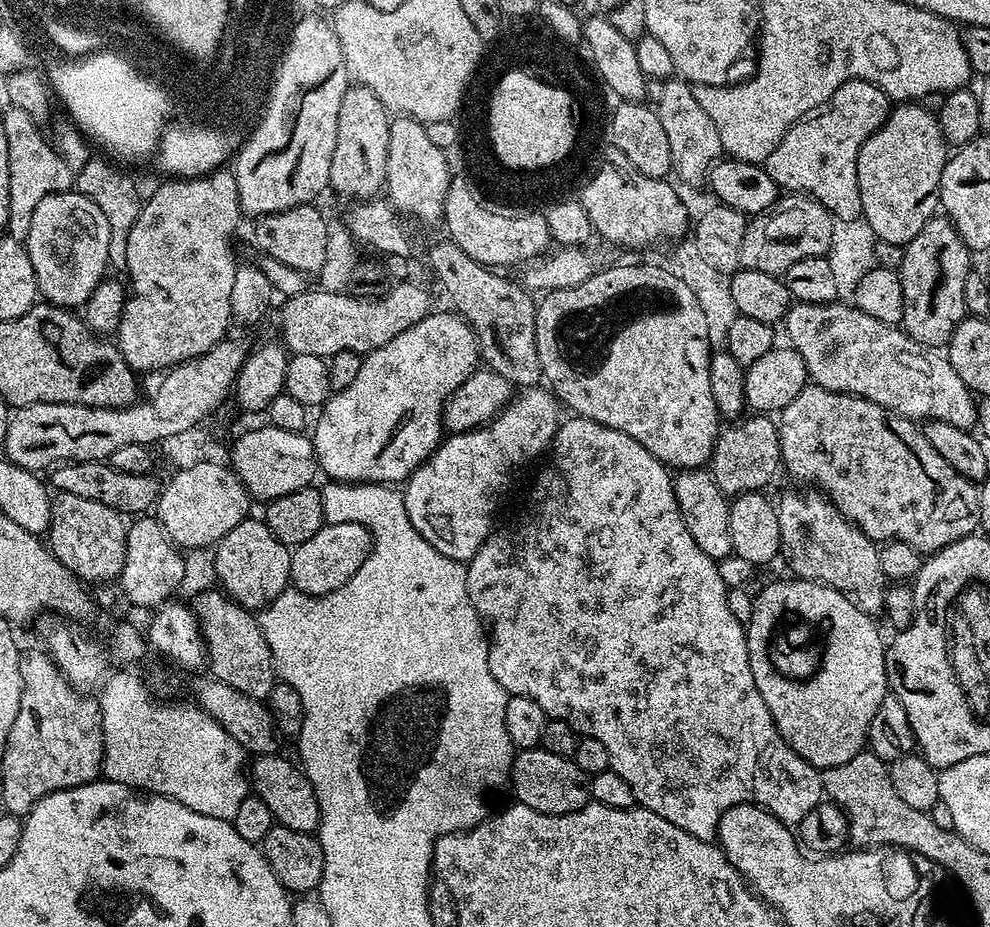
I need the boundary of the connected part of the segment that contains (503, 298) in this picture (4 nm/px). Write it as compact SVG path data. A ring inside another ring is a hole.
M443 238L428 248L428 264L444 283L444 292L453 309L472 327L480 347L481 361L491 371L500 372L521 389L539 385L542 380L538 342L536 341L536 306L533 293L523 283L507 280L507 275L485 268L470 258L451 238Z

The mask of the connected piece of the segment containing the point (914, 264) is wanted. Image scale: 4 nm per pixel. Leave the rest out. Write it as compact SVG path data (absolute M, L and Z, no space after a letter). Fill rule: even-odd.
M943 214L928 220L926 226L922 226L917 236L906 245L898 271L904 295L902 327L910 338L925 346L947 345L952 331L966 316L964 287L970 271L968 256L970 250L964 245L964 239Z

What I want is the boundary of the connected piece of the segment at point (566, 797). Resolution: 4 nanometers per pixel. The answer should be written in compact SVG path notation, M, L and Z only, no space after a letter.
M526 748L517 751L512 757L512 774L510 789L517 801L530 810L538 810L542 814L570 814L582 810L588 803L589 777L569 757L550 754L545 748Z

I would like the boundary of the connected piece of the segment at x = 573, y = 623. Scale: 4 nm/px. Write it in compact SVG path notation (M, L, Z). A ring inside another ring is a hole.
M575 414L569 415L556 429L547 460L548 465L537 474L528 492L528 501L520 517L505 528L493 530L466 564L470 602L490 629L488 665L498 686L502 686L509 696L534 698L549 718L567 724L575 722L583 735L598 738L598 742L606 746L606 754L610 754L611 771L616 772L618 778L626 778L626 782L630 782L637 805L658 814L658 818L666 818L666 822L672 822L678 830L684 830L694 838L715 841L722 814L739 804L754 804L774 814L774 818L783 824L800 825L802 818L806 818L806 814L822 802L824 787L820 781L821 769L803 760L780 737L766 702L762 702L762 694L758 694L754 674L750 671L745 625L728 605L730 589L722 582L717 561L710 559L698 542L690 538L690 530L686 530L686 522L682 518L682 510L678 510L678 498L674 494L674 476L668 465L654 458L646 446L634 442L630 434L610 430L610 426L602 426Z

